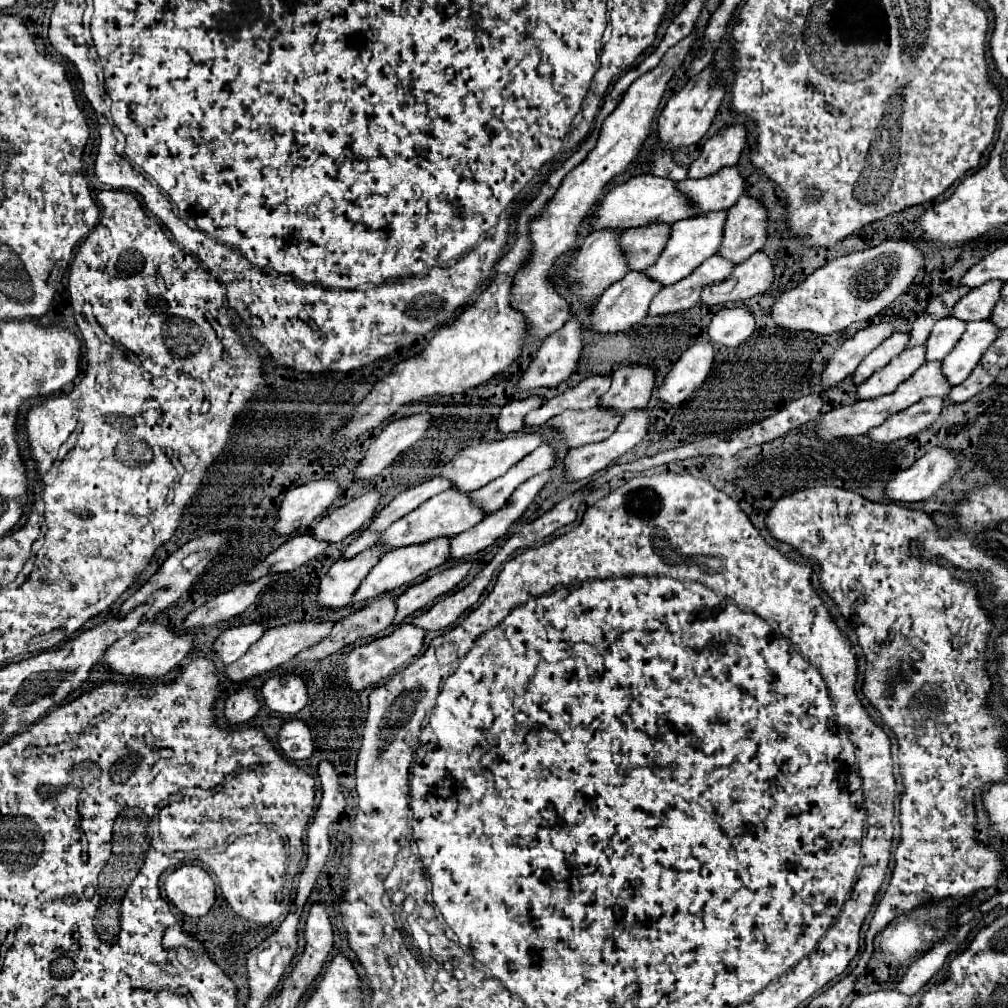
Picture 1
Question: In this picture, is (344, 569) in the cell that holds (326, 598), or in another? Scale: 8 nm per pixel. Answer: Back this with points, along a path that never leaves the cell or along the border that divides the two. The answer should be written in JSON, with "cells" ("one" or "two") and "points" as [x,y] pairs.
{"cells":"one","points":[[338,584]]}

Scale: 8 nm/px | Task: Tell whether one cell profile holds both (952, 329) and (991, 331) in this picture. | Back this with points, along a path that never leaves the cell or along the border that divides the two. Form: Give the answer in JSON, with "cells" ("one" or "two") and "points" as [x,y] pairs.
{"cells":"two","points":[[940,361],[955,348],[961,336],[963,336],[963,332],[966,330],[967,323]]}

